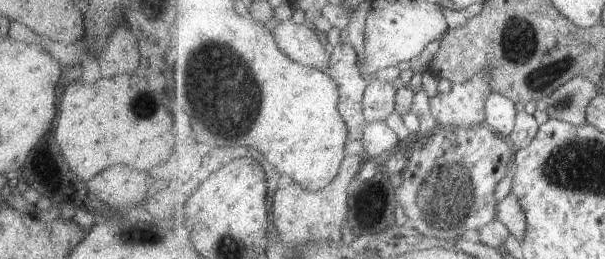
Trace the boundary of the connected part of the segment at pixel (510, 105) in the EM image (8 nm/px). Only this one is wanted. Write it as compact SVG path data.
M491 91L487 97L485 124L496 132L510 135L515 128L518 109L516 102L503 93Z

